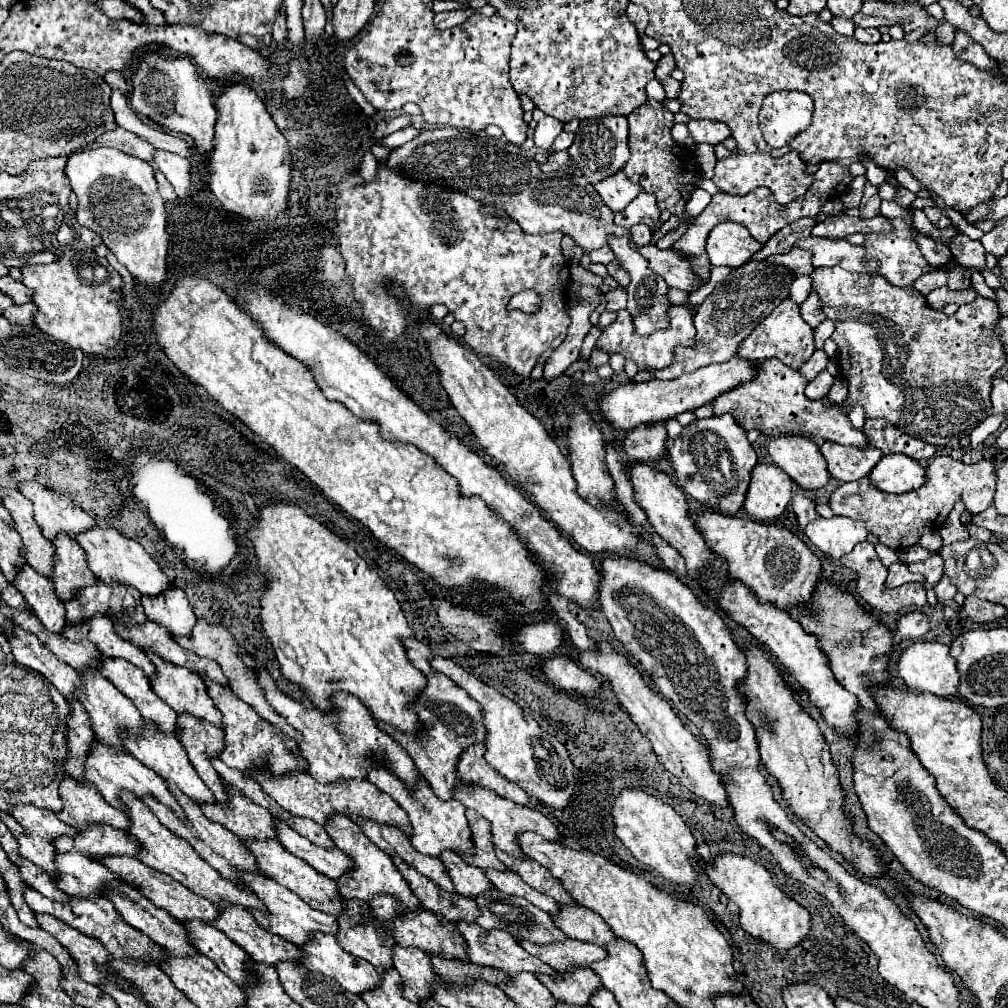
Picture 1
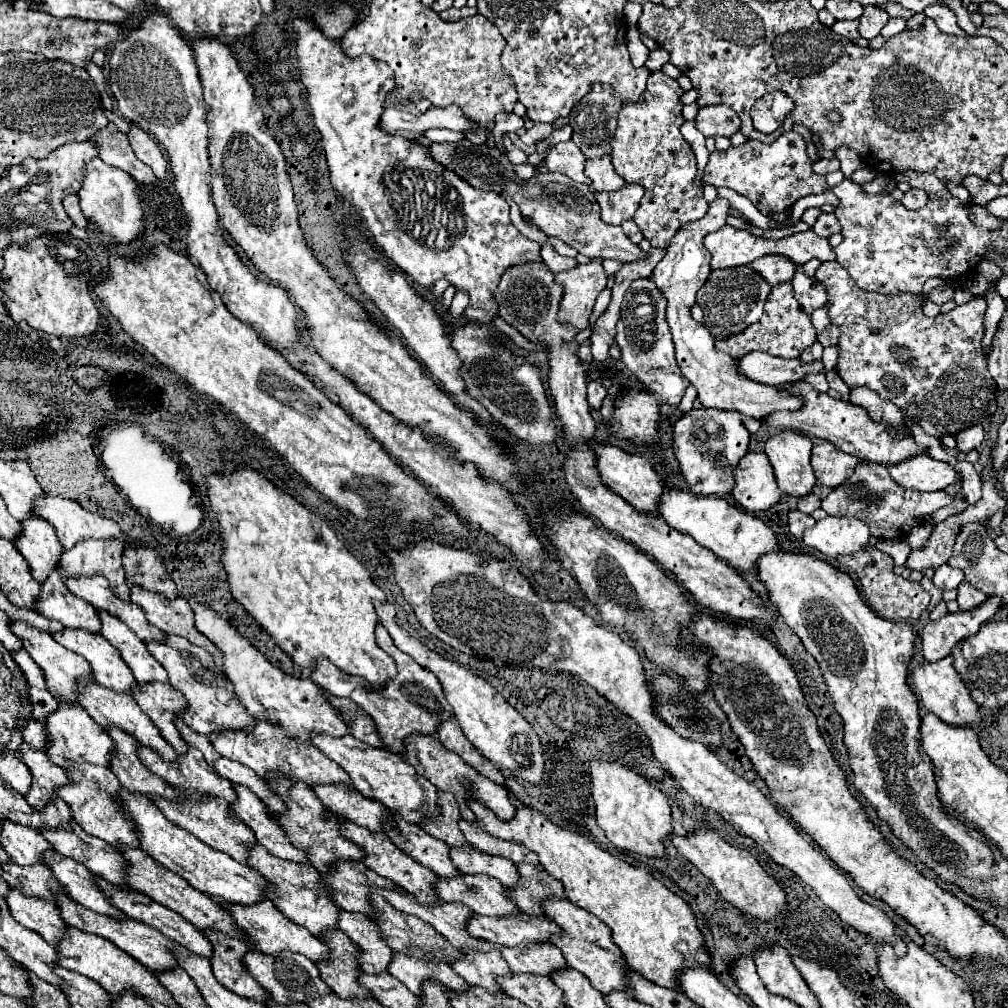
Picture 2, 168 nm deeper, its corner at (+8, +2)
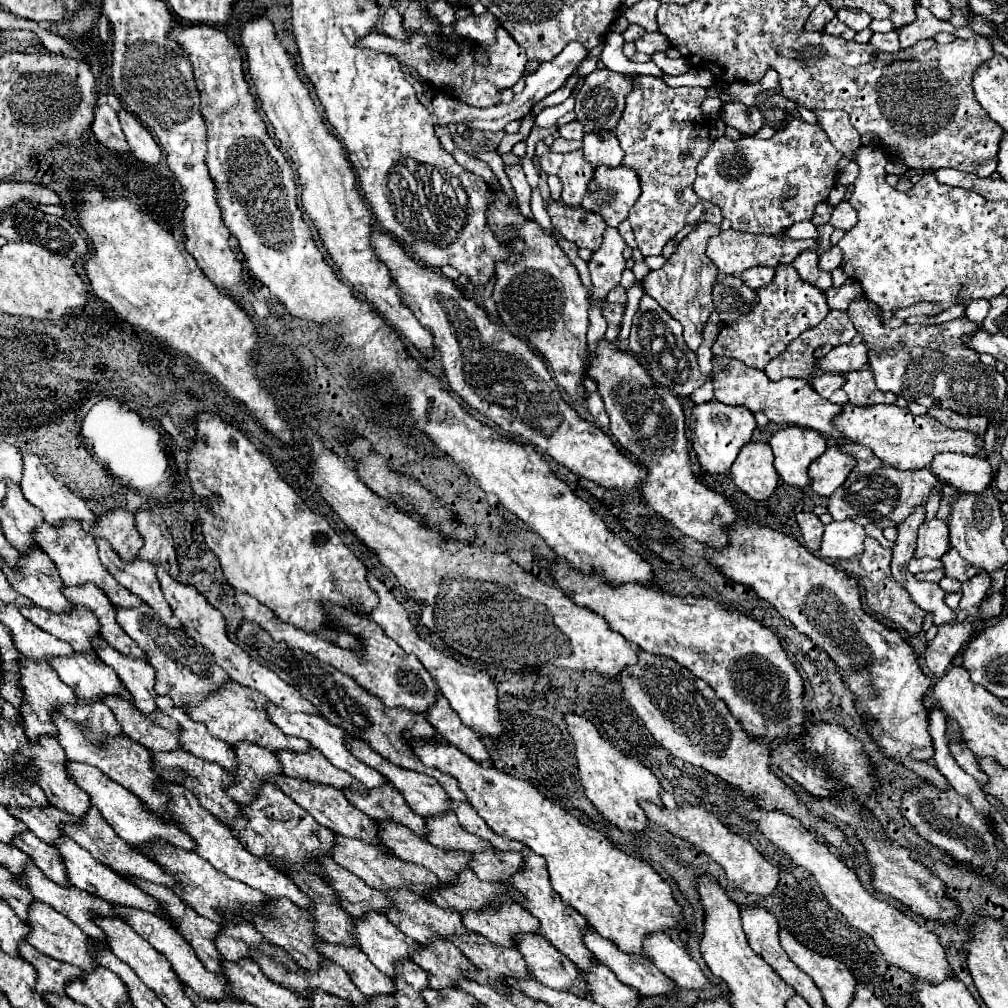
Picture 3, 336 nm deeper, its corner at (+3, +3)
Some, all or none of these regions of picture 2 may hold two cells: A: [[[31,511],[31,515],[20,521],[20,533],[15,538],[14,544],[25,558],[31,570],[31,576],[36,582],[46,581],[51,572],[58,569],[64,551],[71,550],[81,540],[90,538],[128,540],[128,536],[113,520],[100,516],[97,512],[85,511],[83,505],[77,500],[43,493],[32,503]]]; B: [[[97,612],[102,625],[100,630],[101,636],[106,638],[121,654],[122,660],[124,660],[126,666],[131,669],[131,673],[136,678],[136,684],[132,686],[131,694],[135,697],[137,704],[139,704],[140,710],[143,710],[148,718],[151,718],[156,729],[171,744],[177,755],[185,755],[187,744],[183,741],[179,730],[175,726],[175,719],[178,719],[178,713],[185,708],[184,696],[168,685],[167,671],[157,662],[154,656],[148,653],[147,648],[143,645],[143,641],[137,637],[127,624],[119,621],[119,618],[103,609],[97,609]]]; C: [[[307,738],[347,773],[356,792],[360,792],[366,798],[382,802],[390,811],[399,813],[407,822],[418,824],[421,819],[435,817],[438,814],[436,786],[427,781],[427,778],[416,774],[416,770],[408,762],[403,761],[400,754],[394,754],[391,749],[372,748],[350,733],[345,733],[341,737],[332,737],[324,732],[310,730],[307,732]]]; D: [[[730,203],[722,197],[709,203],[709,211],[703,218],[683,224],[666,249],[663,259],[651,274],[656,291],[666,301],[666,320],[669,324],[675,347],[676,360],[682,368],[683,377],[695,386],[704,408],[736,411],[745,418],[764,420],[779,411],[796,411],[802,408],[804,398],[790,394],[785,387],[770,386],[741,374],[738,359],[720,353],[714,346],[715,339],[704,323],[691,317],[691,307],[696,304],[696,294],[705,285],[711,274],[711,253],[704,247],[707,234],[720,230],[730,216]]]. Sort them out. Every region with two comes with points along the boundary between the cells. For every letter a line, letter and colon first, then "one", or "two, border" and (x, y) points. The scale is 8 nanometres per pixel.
A: two, border (31, 513), (42, 517), (53, 528), (55, 536), (64, 550)
B: two, border (167, 682), (153, 680), (136, 683)
C: one
D: one

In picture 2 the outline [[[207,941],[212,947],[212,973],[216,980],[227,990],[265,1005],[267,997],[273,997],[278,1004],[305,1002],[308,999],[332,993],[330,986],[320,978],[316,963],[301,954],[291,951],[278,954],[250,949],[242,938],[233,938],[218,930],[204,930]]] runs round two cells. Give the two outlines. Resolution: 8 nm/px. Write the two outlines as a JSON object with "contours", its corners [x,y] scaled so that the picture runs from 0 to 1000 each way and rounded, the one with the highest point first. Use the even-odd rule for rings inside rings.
{"contours":[[[[202,923],[201,927],[210,939],[209,958],[214,972],[225,982],[263,997],[268,987],[241,957],[241,948],[248,941],[244,934],[216,923]]],[[[247,941],[241,948],[241,957],[256,977],[264,982],[276,996],[302,995],[306,991],[329,985],[327,978],[324,978],[324,975],[317,970],[313,955],[294,944],[262,946],[262,944]]]]}

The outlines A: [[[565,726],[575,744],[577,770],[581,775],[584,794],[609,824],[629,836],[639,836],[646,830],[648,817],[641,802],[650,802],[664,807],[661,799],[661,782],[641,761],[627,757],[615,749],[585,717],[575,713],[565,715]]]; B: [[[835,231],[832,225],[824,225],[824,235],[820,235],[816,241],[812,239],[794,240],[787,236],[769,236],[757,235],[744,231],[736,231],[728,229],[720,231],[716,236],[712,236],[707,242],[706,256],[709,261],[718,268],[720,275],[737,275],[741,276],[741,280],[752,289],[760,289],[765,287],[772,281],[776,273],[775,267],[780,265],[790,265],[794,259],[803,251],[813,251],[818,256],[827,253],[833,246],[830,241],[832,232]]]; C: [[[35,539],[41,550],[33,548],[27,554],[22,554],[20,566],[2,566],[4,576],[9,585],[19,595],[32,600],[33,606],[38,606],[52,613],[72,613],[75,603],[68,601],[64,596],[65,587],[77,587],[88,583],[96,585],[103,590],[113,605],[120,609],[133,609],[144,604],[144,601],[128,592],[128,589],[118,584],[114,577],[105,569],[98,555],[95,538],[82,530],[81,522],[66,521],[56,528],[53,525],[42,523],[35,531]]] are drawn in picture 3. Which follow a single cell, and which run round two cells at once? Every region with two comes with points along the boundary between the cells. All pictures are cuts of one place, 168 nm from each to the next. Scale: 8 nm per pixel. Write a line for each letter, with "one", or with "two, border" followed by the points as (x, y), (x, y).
A: one
B: two, border (774, 268), (756, 265), (746, 268), (739, 275)
C: two, border (41, 550), (55, 565), (60, 580), (65, 586)

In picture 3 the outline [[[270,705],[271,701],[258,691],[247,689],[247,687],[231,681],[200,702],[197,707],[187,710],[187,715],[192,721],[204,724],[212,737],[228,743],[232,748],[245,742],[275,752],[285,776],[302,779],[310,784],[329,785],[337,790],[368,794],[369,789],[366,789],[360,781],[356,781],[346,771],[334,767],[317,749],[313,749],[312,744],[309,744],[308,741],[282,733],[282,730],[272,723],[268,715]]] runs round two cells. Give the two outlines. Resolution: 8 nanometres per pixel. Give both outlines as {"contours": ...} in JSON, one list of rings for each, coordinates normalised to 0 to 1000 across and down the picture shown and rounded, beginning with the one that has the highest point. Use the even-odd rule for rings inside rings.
{"contours":[[[[229,676],[198,696],[195,701],[186,704],[186,709],[190,715],[202,718],[210,731],[226,737],[230,742],[234,742],[238,737],[243,736],[271,746],[290,745],[290,747],[299,748],[310,744],[310,738],[307,738],[306,735],[284,729],[270,717],[266,709],[268,699],[269,695],[256,686],[245,684],[245,682]]],[[[314,743],[306,747],[290,747],[290,745],[273,746],[281,761],[283,770],[306,775],[308,778],[326,779],[334,784],[346,784],[357,788],[365,788],[357,775],[349,769],[331,761]]]]}

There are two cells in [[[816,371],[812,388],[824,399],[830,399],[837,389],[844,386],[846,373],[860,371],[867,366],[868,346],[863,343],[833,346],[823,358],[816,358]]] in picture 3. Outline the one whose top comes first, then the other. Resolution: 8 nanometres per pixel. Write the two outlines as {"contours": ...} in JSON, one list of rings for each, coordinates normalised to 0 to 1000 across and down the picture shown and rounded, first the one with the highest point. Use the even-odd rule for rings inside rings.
{"contours":[[[[856,340],[843,343],[841,341],[826,343],[816,355],[810,355],[809,371],[813,369],[839,373],[844,368],[853,368],[860,363],[861,343]]],[[[813,369],[809,371],[807,378],[805,378],[806,385],[810,391],[817,396],[823,396],[824,392],[830,386],[837,383],[838,373],[833,371]]]]}

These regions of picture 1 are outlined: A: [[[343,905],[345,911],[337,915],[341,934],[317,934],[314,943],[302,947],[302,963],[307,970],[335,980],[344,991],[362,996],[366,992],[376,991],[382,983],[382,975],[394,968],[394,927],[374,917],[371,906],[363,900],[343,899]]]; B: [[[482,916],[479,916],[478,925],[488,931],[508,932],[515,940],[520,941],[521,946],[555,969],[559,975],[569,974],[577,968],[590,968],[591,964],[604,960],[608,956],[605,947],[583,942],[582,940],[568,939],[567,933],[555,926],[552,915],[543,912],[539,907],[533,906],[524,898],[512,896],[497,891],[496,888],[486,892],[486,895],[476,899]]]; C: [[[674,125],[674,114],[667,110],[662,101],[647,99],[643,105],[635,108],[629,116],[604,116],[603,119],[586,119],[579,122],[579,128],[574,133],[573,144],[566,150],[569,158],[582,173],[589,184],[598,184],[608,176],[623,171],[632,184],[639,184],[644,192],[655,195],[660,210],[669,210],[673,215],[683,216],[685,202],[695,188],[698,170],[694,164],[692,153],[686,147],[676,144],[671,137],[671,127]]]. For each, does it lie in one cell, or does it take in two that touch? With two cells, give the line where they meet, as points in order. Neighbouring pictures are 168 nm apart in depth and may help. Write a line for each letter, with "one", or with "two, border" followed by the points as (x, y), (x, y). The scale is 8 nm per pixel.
A: two, border (336, 935), (336, 939), (347, 951), (351, 951), (355, 955), (366, 959), (381, 975)
B: two, border (567, 939), (548, 946), (539, 946), (523, 940), (520, 941)
C: two, border (626, 116), (629, 156), (622, 170)

